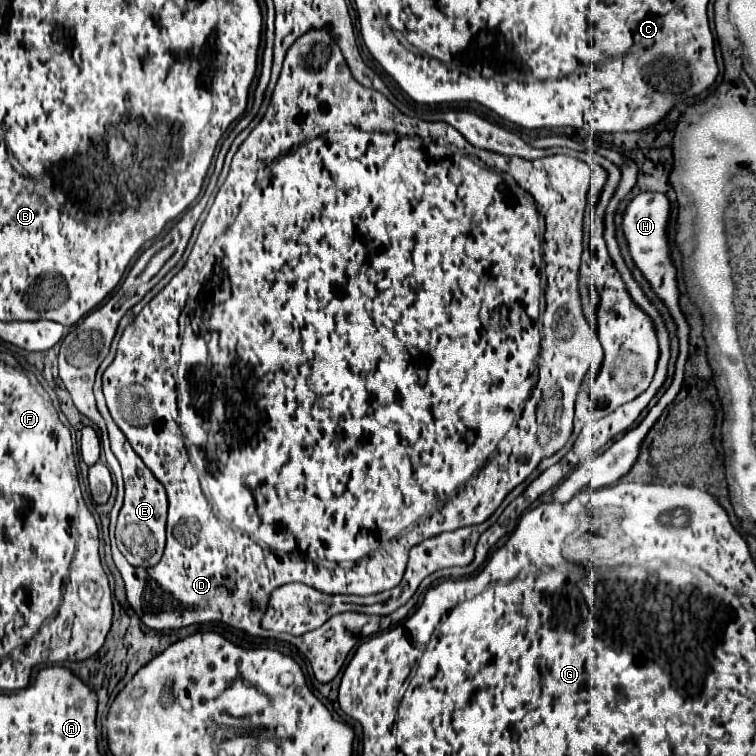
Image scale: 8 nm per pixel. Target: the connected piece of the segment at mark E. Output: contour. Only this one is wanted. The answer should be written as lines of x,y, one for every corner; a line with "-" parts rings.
110,356
104,360
104,364
100,366
98,374
96,374
96,384
94,384
94,396
96,396
96,406
100,410
100,414
106,420
106,428
108,428
108,438
110,438
110,448
114,452
114,456
118,458
120,466
122,466
122,474
124,474
124,484
126,484
126,496
124,496
124,506
120,510
118,516
118,524
116,524
116,542
120,552
124,554
124,558
132,564
132,566
154,566
160,562
162,552
164,552
164,528
167,523
168,500
164,486
160,486
160,482
156,482
154,474
146,468
146,464
142,462
142,458
136,458
136,452
132,450
130,442
126,440
126,436
122,434
122,430
114,424
108,408
106,408
106,400
102,394
102,372
104,368
110,364

